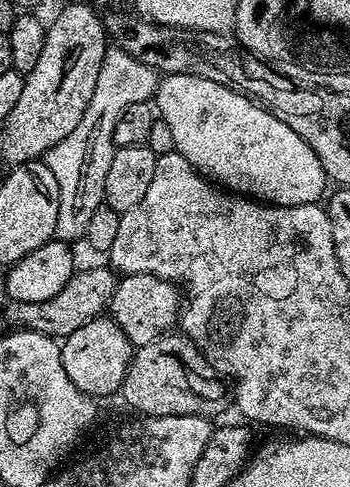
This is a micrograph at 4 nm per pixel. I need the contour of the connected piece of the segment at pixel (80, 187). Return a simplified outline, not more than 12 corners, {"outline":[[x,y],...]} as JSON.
{"outline":[[113,47],[97,103],[45,152],[61,196],[56,240],[86,236],[105,200],[115,123],[158,74]]}

